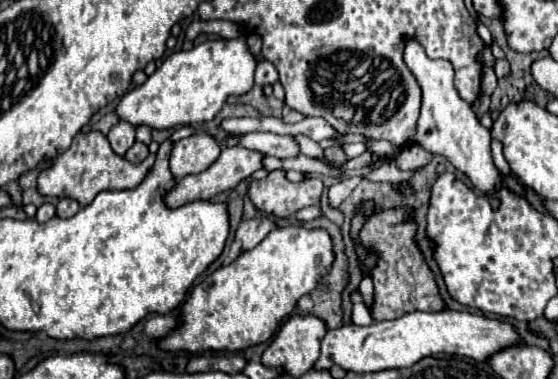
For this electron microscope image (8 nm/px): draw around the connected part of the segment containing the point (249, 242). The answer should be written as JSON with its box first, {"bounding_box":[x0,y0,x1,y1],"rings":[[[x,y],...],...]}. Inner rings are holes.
{"bounding_box":[236,217,276,251],"rings":[[[254,217],[240,223],[236,231],[236,239],[242,241],[242,249],[248,251],[248,249],[254,249],[274,227],[276,225],[270,217]]]}

